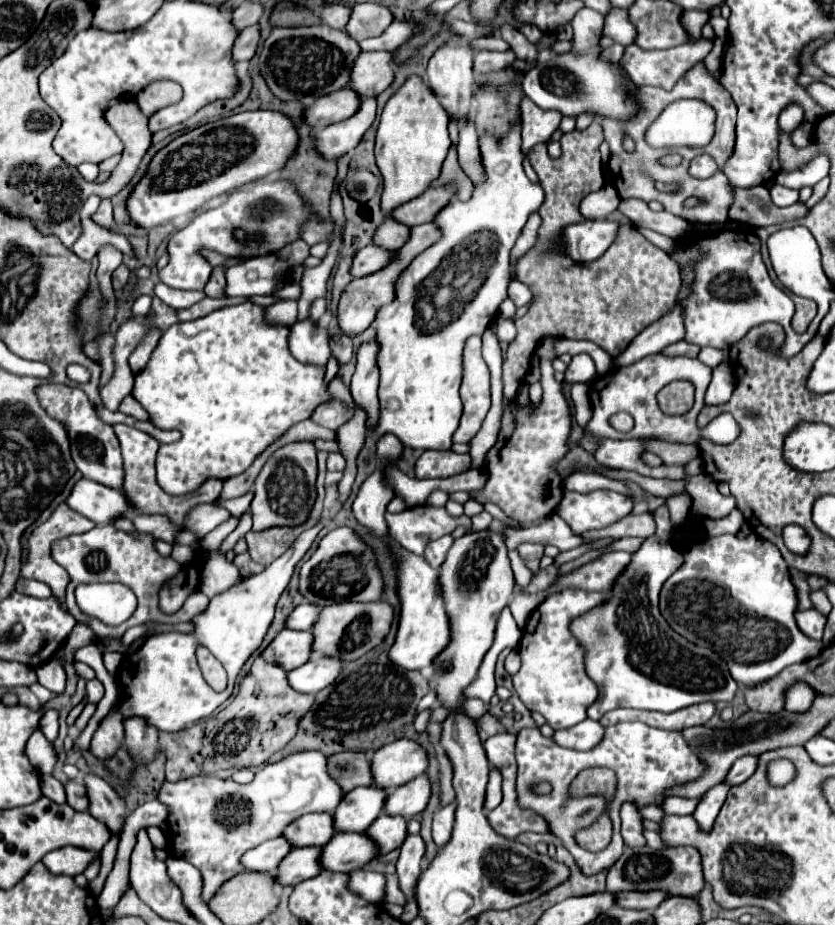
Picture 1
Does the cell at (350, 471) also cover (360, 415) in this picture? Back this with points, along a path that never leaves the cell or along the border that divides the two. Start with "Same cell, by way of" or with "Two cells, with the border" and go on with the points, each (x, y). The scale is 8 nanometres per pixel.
Same cell, by way of (352, 443)

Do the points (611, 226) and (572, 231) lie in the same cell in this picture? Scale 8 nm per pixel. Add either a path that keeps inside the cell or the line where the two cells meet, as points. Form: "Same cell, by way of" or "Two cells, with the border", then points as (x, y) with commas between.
Same cell, by way of (595, 231)

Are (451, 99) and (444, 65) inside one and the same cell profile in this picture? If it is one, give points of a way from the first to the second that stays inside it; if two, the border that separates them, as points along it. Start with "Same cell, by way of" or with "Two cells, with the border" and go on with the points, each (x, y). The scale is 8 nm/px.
Same cell, by way of (453, 82)

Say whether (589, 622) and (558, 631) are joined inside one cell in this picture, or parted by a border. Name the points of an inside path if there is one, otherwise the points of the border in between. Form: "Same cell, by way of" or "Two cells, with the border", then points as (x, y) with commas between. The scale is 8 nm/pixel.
Two cells, with the border (585, 665), (584, 650), (579, 641), (570, 633), (569, 626), (576, 617), (587, 613), (590, 609), (603, 603), (607, 599), (606, 593)

